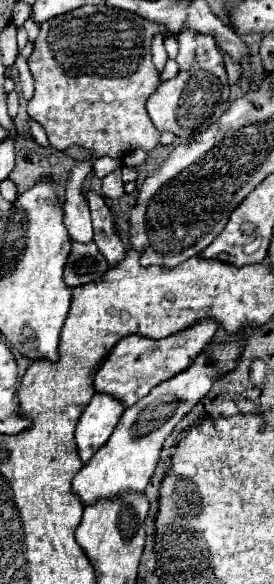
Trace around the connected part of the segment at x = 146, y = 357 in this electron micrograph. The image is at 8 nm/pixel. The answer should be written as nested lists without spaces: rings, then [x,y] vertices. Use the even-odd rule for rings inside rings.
[[[208,319],[208,321],[198,321],[196,325],[190,325],[188,329],[158,341],[150,337],[140,337],[138,333],[120,339],[112,349],[112,353],[108,355],[108,359],[104,361],[104,365],[100,367],[100,371],[96,373],[96,381],[94,381],[96,391],[114,395],[126,407],[138,403],[144,395],[150,393],[152,387],[186,371],[192,359],[212,341],[218,327],[220,327],[218,321]]]

